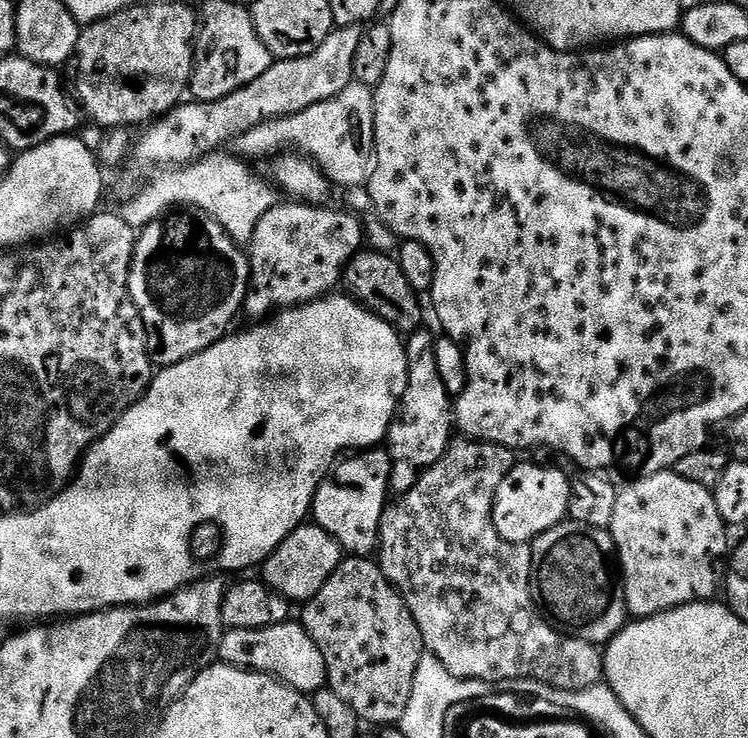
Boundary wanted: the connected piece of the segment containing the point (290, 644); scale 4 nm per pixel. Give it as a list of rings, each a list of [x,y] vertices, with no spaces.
[[[285,622],[265,628],[238,630],[229,628],[220,643],[219,659],[234,668],[246,668],[250,672],[262,672],[286,684],[296,692],[311,694],[328,683],[326,658],[314,643],[314,638],[304,629],[303,623]]]

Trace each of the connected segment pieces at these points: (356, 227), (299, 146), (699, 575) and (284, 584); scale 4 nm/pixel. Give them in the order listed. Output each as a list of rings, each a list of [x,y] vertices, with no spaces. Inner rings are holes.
[[[277,202],[272,209],[266,214],[262,214],[262,222],[258,222],[258,226],[254,230],[250,243],[246,248],[246,255],[250,265],[250,283],[248,286],[248,297],[244,300],[244,307],[242,309],[243,315],[249,316],[249,321],[264,322],[269,319],[277,310],[285,308],[297,308],[299,304],[309,304],[312,300],[319,300],[321,296],[329,295],[333,291],[332,288],[337,283],[341,283],[344,275],[344,267],[353,260],[357,252],[365,247],[366,237],[364,235],[364,224],[361,217],[355,212],[341,210],[339,212],[336,208],[328,208],[329,206],[313,206],[303,202],[288,202],[292,204],[284,204],[284,202]]]
[[[350,83],[346,90],[342,90],[342,94],[326,102],[318,102],[293,116],[264,120],[252,130],[246,130],[236,137],[234,147],[241,157],[249,161],[267,161],[281,150],[295,150],[318,165],[333,185],[340,187],[341,184],[341,189],[367,185],[376,155],[373,89],[365,84]]]
[[[675,470],[650,474],[649,476],[637,475],[633,480],[636,481],[628,489],[623,489],[620,492],[618,502],[614,502],[614,518],[612,519],[610,529],[616,543],[616,552],[618,553],[624,578],[624,597],[626,598],[629,617],[643,618],[646,616],[657,616],[658,614],[669,612],[675,608],[681,608],[687,604],[711,601],[715,597],[712,595],[716,591],[718,593],[721,591],[722,565],[730,556],[730,543],[728,544],[728,532],[730,532],[730,528],[729,525],[725,524],[722,514],[718,514],[718,506],[716,505],[713,489],[702,486],[698,482],[690,482],[690,478],[682,478],[682,474],[678,474]]]
[[[305,522],[295,528],[262,565],[262,579],[273,592],[285,596],[289,602],[307,602],[326,586],[326,578],[334,574],[342,559],[340,544],[315,522]]]

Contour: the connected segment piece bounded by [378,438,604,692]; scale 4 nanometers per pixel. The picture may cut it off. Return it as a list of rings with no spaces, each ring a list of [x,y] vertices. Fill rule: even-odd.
[[[456,438],[453,439],[452,443],[449,444],[447,452],[444,456],[433,466],[429,468],[423,476],[420,477],[420,483],[415,484],[410,491],[403,493],[399,497],[400,500],[395,504],[395,502],[389,503],[384,510],[384,517],[380,523],[380,546],[378,549],[378,563],[380,569],[386,574],[386,578],[392,583],[402,594],[402,598],[406,602],[406,606],[410,610],[410,614],[414,614],[414,622],[418,622],[418,630],[422,630],[422,638],[424,639],[424,647],[427,649],[431,655],[438,658],[438,662],[442,662],[442,666],[446,666],[446,670],[450,670],[450,674],[454,674],[454,678],[462,678],[463,680],[485,680],[491,684],[497,684],[503,680],[537,680],[543,684],[548,684],[552,688],[557,688],[558,690],[570,690],[571,692],[577,692],[578,690],[586,690],[587,688],[592,688],[596,684],[601,683],[604,680],[604,654],[603,651],[597,645],[586,642],[585,640],[579,640],[577,636],[570,636],[560,631],[555,624],[549,622],[542,615],[539,608],[536,606],[536,598],[532,594],[532,549],[528,544],[515,544],[514,542],[506,542],[498,534],[498,530],[494,526],[494,518],[492,517],[492,511],[494,510],[494,498],[496,497],[496,491],[498,486],[502,486],[502,478],[506,478],[506,474],[510,474],[514,463],[514,452],[511,448],[503,448],[500,444],[486,444],[482,440],[469,440],[467,438]]]

